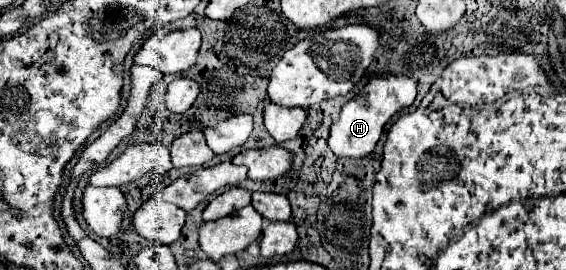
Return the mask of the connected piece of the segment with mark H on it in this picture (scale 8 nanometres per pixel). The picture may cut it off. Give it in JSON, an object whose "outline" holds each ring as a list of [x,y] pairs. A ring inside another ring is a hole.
{"outline":[[[381,75],[381,77],[373,77],[361,95],[357,95],[355,99],[347,101],[341,109],[339,115],[339,123],[331,125],[331,135],[329,135],[329,149],[337,155],[337,157],[349,157],[349,159],[361,159],[373,153],[377,141],[381,139],[383,127],[385,123],[399,113],[401,109],[409,107],[415,101],[417,89],[415,89],[415,81],[411,77],[405,75]]]}

